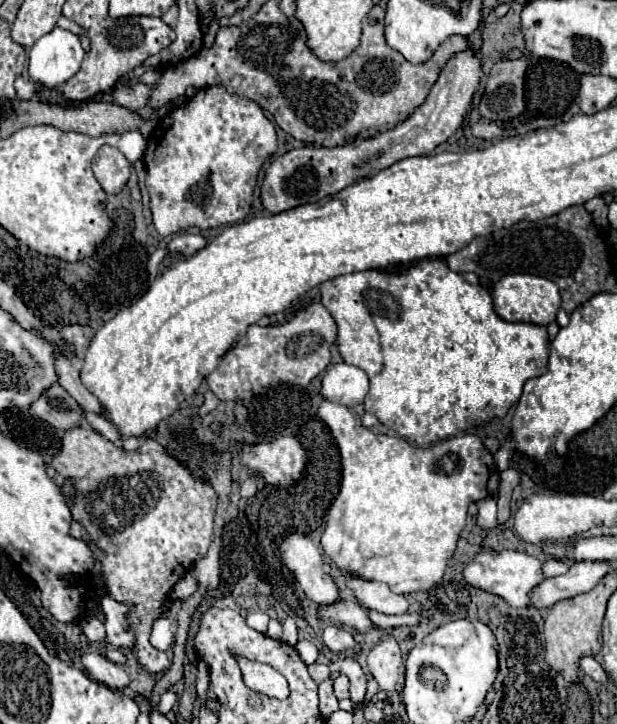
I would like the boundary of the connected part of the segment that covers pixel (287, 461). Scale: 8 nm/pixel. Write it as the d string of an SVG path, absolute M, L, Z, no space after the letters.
M279 437L255 447L241 445L241 463L263 475L269 485L291 485L305 469L307 453L295 437Z

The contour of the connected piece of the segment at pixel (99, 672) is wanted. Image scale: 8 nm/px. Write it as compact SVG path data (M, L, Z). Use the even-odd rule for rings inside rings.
M91 651L91 653L85 653L81 661L95 681L101 681L111 689L125 689L129 685L127 673L119 665L111 663L107 657Z

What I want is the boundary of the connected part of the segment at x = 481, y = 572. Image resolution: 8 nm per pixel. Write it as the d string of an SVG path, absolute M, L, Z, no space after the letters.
M483 547L477 555L473 555L473 559L465 565L463 569L463 579L471 585L477 587L481 591L499 595L501 599L505 599L505 603L509 603L511 607L527 607L529 599L527 599L527 591L533 585L539 585L539 581L543 581L543 573L541 573L541 561L537 561L535 557L521 553L521 551L493 551L491 547Z

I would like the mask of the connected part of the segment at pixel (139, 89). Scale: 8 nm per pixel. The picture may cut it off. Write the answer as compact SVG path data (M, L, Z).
M135 83L135 85L117 85L111 95L113 95L115 105L121 105L129 111L139 111L145 107L149 91L151 91L151 87Z

